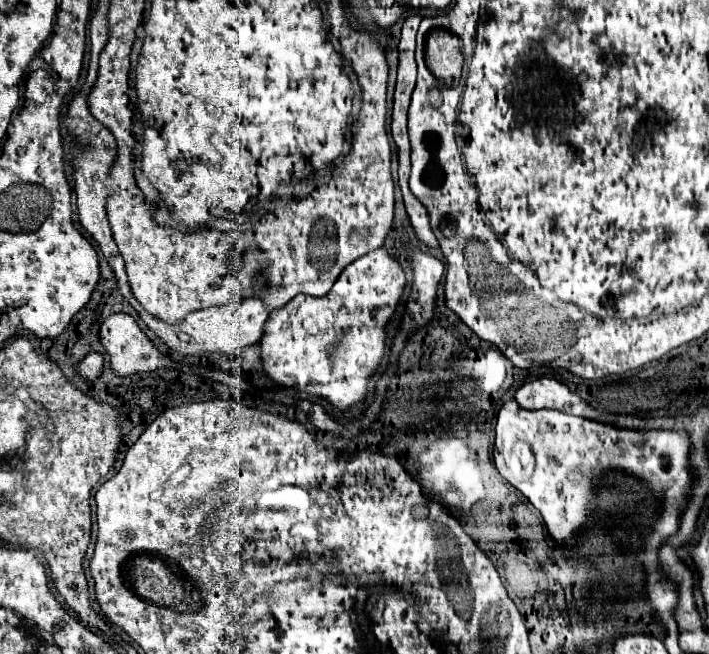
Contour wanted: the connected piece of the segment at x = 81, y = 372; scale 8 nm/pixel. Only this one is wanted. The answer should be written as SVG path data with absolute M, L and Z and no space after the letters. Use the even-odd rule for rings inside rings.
M89 353L87 357L81 359L81 363L77 363L75 367L77 375L89 383L97 381L101 371L103 371L103 355L101 353Z

